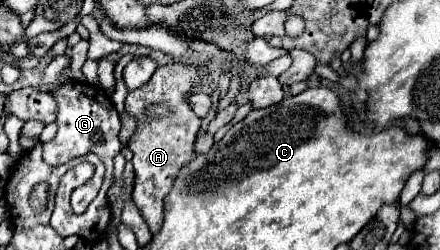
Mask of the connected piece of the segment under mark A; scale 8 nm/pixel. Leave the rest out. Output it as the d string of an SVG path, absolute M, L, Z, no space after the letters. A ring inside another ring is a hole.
M170 63L158 67L152 79L134 91L128 91L124 102L126 113L136 119L136 131L128 141L128 149L134 153L134 171L136 185L132 191L132 201L136 203L140 215L148 223L152 233L158 233L162 227L162 203L166 193L172 189L172 183L178 175L178 169L194 157L194 139L200 129L200 117L192 113L188 97L196 91L200 83L200 65ZM162 103L170 109L166 117L150 117L148 107Z

